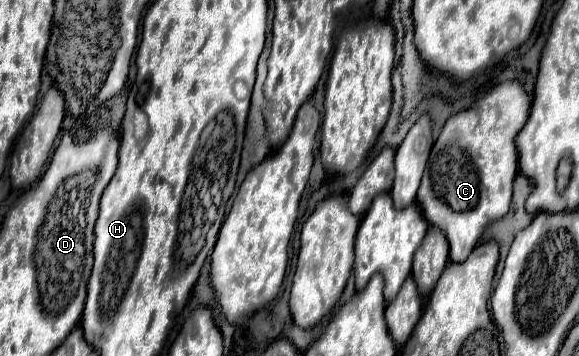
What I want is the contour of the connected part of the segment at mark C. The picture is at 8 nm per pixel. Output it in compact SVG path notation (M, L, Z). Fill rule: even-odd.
M506 80L472 108L450 116L432 148L416 202L424 218L444 230L452 262L464 262L484 228L510 210L512 182L518 172L514 138L528 120L530 104L532 100L522 84L518 80Z

